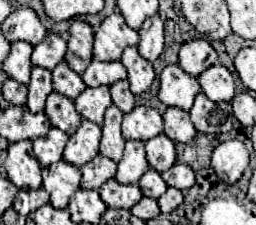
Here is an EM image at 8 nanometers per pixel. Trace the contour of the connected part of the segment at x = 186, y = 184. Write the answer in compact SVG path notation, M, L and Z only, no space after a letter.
M174 164L170 170L162 172L162 178L168 182L168 186L178 188L180 192L186 192L194 186L194 170L186 164Z

